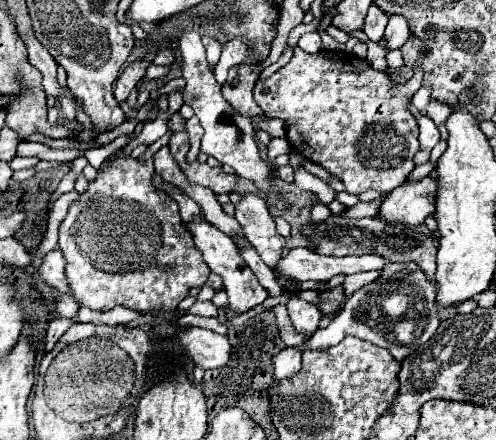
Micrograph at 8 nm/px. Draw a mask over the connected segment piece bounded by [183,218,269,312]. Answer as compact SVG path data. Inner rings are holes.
M195 218L187 224L183 224L187 228L187 232L191 232L191 238L195 242L195 248L201 250L203 254L203 260L207 262L207 266L211 268L211 272L217 272L221 274L223 278L223 286L225 286L225 292L229 296L229 306L237 312L245 312L257 304L261 304L269 294L267 290L259 284L257 276L251 272L251 268L245 264L245 260L241 258L239 254L239 248L235 246L235 242L225 236L223 232L219 232L213 224L209 224L205 218Z

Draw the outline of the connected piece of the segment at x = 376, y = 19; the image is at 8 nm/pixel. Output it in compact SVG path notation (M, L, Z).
M371 4L369 12L367 12L367 18L365 18L365 28L363 28L363 32L367 34L367 38L373 40L373 42L377 42L383 36L387 20L389 20L389 14L383 12L377 4Z

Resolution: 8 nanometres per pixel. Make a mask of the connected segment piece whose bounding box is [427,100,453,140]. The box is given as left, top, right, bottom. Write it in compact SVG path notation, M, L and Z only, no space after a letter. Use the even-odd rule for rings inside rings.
M431 100L429 102L429 118L435 122L435 126L439 128L439 132L441 132L441 140L447 140L447 128L445 128L445 120L449 118L449 114L451 114L453 110L451 110L451 106L447 106L447 104L443 104L443 102L437 102L437 100Z

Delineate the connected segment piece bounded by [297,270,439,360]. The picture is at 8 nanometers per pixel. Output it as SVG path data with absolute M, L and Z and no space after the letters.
M423 270L417 272L397 272L389 280L375 280L363 288L359 288L345 304L341 314L327 326L319 328L307 342L297 346L303 350L323 350L335 346L345 336L367 338L367 342L375 346L387 348L395 354L397 360L403 360L405 354L415 352L415 348L423 346L439 326L437 310L435 310L435 288L427 280Z

